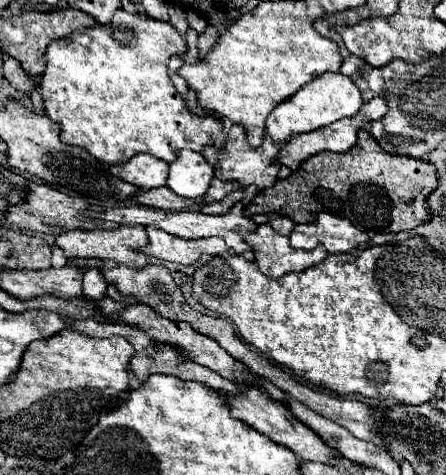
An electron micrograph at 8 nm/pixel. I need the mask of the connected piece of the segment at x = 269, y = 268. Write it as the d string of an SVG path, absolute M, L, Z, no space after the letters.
M268 223L258 225L256 233L248 233L248 243L256 253L260 271L272 279L280 279L292 271L304 271L328 257L324 245L318 245L312 251L294 249L290 239L276 233Z

